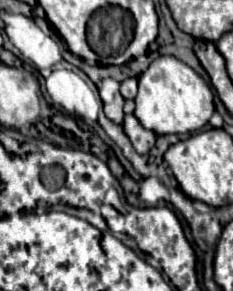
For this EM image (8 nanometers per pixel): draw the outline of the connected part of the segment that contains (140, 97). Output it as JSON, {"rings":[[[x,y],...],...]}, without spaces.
{"rings":[[[157,57],[145,73],[139,75],[139,93],[135,97],[135,117],[155,135],[193,133],[207,125],[215,111],[209,85],[177,57]]]}

